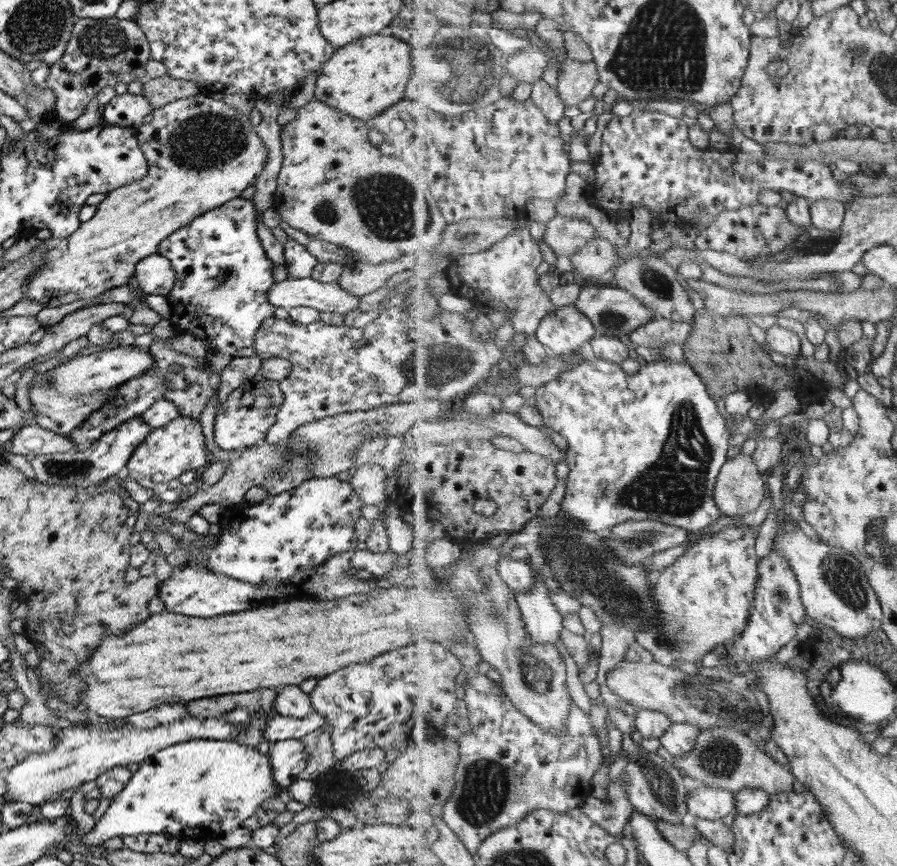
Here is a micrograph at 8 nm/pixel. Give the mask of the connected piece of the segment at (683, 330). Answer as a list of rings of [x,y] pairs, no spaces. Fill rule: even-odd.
[[[655,317],[628,337],[635,346],[663,349],[673,343],[681,344],[691,332],[693,332],[693,322],[675,322],[665,317]]]

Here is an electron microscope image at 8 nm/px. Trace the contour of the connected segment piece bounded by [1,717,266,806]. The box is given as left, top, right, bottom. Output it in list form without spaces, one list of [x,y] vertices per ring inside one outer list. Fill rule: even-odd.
[[[196,717],[181,719],[168,725],[150,728],[149,730],[125,727],[110,730],[109,728],[101,728],[98,725],[91,725],[89,722],[85,724],[70,724],[64,728],[55,727],[54,738],[54,747],[49,752],[45,754],[30,754],[23,762],[18,762],[15,766],[5,768],[1,772],[6,784],[6,791],[2,796],[3,802],[17,799],[19,802],[40,806],[47,801],[67,797],[69,793],[84,782],[95,780],[102,772],[110,768],[125,767],[127,764],[131,764],[131,762],[140,763],[144,758],[151,756],[159,749],[179,742],[197,739],[235,740],[239,744],[255,747],[259,742],[266,741],[261,729],[254,728],[247,723],[239,723],[235,726],[227,721],[223,721],[222,718],[197,719]]]

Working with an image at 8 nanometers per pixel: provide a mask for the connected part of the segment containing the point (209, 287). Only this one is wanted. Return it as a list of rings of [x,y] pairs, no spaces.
[[[235,197],[225,204],[197,215],[191,222],[159,241],[155,254],[164,256],[174,272],[174,283],[169,292],[172,313],[168,321],[177,333],[185,332],[204,344],[205,350],[219,351],[231,358],[240,348],[251,347],[259,323],[272,317],[274,307],[266,299],[267,289],[274,283],[272,262],[266,257],[256,235],[256,208],[250,199]]]

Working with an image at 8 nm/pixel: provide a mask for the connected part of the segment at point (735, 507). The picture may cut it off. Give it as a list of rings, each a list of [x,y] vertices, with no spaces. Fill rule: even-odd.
[[[739,453],[723,466],[714,494],[719,510],[731,517],[757,510],[769,492],[753,456]]]

